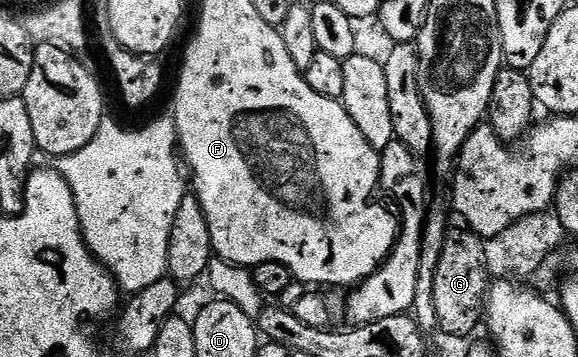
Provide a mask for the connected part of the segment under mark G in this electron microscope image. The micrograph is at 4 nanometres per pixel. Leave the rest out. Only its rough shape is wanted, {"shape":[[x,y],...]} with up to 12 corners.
{"shape":[[450,231],[433,289],[437,327],[482,327],[491,287],[485,240]]}

